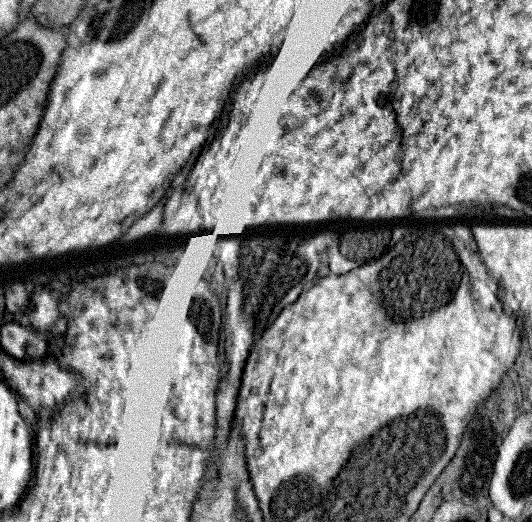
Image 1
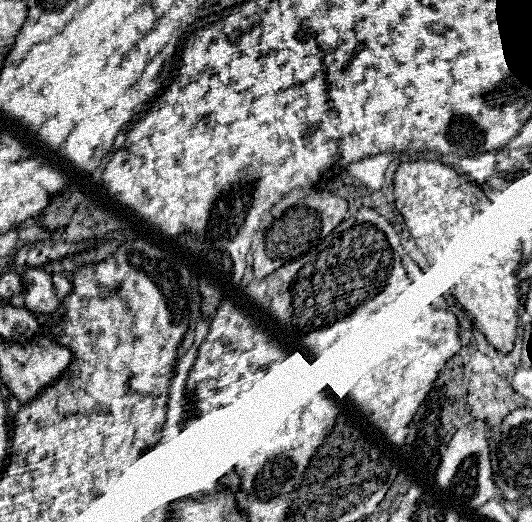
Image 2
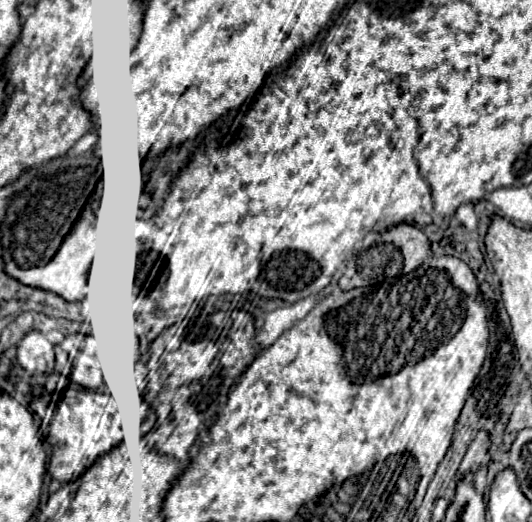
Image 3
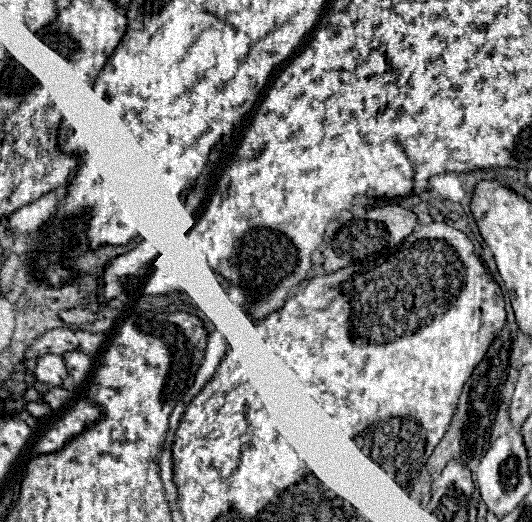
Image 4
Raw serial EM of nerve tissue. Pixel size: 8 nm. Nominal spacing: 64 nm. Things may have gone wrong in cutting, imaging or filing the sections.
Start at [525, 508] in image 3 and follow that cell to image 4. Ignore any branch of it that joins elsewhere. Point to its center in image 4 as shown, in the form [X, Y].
[503, 478]

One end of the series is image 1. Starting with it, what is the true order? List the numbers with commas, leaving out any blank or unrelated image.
1, 2, 4, 3

